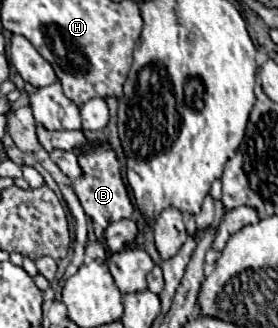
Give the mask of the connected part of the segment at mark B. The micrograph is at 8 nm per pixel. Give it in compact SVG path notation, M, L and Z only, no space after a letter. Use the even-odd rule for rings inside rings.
M99 145L95 151L79 155L79 165L83 169L83 177L75 181L75 195L79 197L85 213L93 219L93 229L95 229L97 239L101 239L101 235L109 223L119 221L123 217L131 217L133 203L129 199L127 187L123 185L119 161L117 161L115 153L109 149L109 145Z

